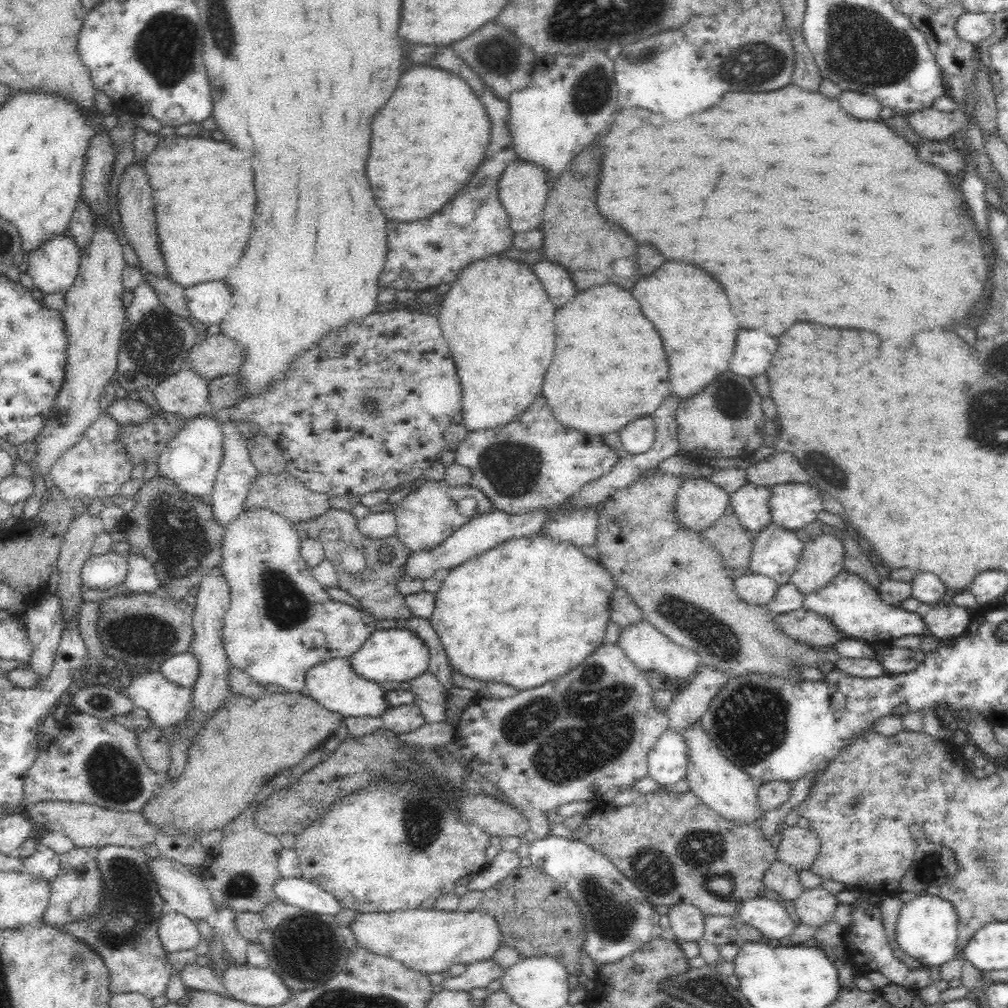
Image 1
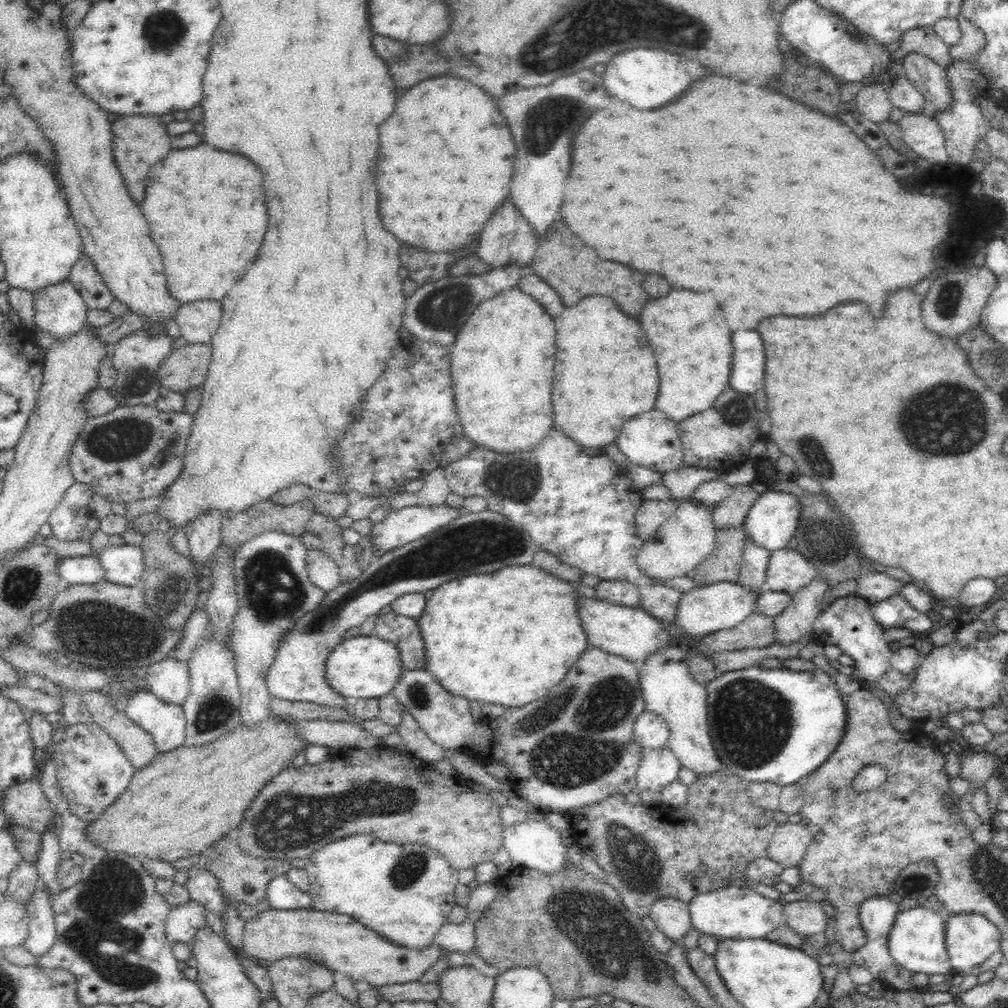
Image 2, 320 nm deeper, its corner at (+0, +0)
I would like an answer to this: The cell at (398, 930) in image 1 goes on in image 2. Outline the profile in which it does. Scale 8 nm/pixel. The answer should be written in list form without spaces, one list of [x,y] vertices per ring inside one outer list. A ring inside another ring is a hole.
[[[313,907],[290,910],[268,909],[245,921],[244,951],[260,963],[286,958],[307,958],[331,972],[338,972],[357,985],[380,987],[418,981],[440,958],[442,948],[435,943],[426,950],[407,950],[379,938],[354,918]]]

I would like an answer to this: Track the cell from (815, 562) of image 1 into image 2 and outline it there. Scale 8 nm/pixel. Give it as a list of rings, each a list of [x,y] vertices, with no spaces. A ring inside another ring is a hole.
[[[814,579],[802,592],[794,594],[791,602],[778,616],[774,617],[774,644],[791,645],[813,632],[815,620],[822,612],[822,601],[827,584]]]

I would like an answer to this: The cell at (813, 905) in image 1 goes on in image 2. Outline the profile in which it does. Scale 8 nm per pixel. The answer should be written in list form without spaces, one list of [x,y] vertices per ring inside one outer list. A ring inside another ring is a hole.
[[[808,899],[783,905],[785,924],[804,937],[825,931],[828,918],[820,902]]]

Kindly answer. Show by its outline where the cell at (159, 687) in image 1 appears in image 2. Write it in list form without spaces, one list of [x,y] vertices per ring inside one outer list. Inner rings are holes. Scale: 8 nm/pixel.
[[[150,690],[126,695],[124,714],[150,734],[156,751],[165,753],[185,744],[186,717],[182,705],[160,701]]]

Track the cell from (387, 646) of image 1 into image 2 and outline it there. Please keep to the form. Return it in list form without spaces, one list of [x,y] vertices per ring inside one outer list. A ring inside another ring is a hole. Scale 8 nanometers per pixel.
[[[373,634],[343,639],[324,664],[324,677],[330,689],[351,702],[356,699],[377,699],[390,693],[403,671],[398,647]]]

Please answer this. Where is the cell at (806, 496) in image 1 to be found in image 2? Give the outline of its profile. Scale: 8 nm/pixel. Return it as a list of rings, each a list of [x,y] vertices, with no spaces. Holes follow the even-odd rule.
[[[767,491],[750,507],[742,530],[747,538],[770,552],[787,548],[801,516],[800,501],[792,494]]]

